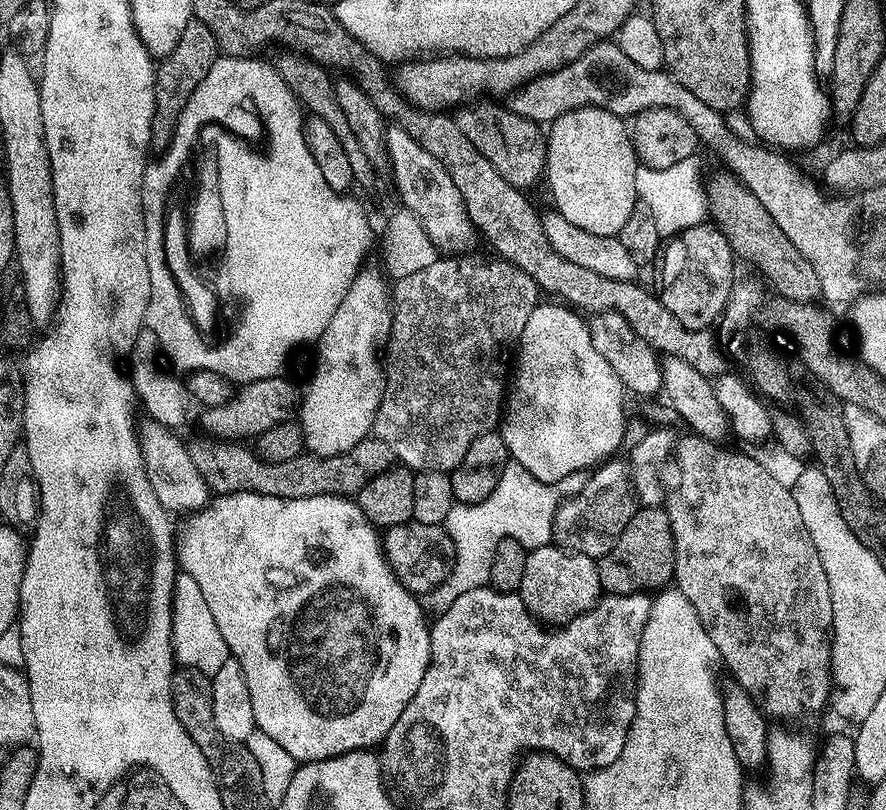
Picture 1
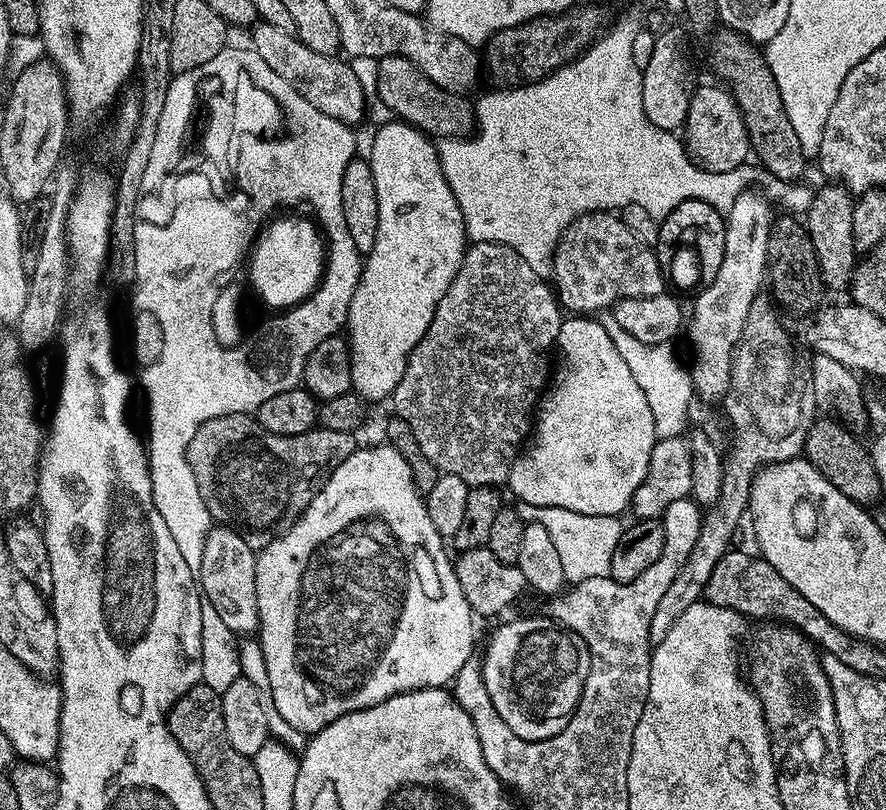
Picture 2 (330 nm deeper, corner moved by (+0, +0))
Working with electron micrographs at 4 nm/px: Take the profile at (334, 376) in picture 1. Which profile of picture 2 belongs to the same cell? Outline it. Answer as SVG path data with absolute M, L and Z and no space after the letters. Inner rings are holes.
M403 122L381 124L375 129L375 132L376 137L372 140L370 163L374 178L374 190L378 194L378 238L374 238L374 250L367 253L360 269L360 284L354 290L354 298L350 298L350 310L346 325L346 339L352 358L352 391L366 402L372 402L372 400L387 401L398 386L398 382L402 382L408 354L412 351L412 347L426 334L426 330L434 318L434 310L438 310L438 302L442 302L442 294L446 294L450 282L454 282L454 274L458 274L460 263L464 257L464 249L469 243L468 232L463 228L464 215L458 206L458 198L454 198L454 190L450 190L450 186L442 174L442 166L436 153L436 144L419 128L414 128Z

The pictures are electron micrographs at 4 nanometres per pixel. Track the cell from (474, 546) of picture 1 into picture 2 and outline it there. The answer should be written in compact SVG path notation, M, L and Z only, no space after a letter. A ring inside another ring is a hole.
M520 504L520 517L529 524L541 524L550 530L550 539L558 546L558 558L562 558L565 581L581 584L584 580L608 576L610 562L614 558L614 546L618 546L622 531L621 521L614 516L591 516L574 510L562 510L558 506L530 506Z

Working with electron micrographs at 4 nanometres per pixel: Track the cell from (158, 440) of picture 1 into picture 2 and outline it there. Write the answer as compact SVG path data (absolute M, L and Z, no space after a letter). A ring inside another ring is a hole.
M214 526L208 531L206 550L202 550L202 566L198 573L198 587L219 617L237 637L243 638L260 627L258 594L256 593L257 553L232 528Z

